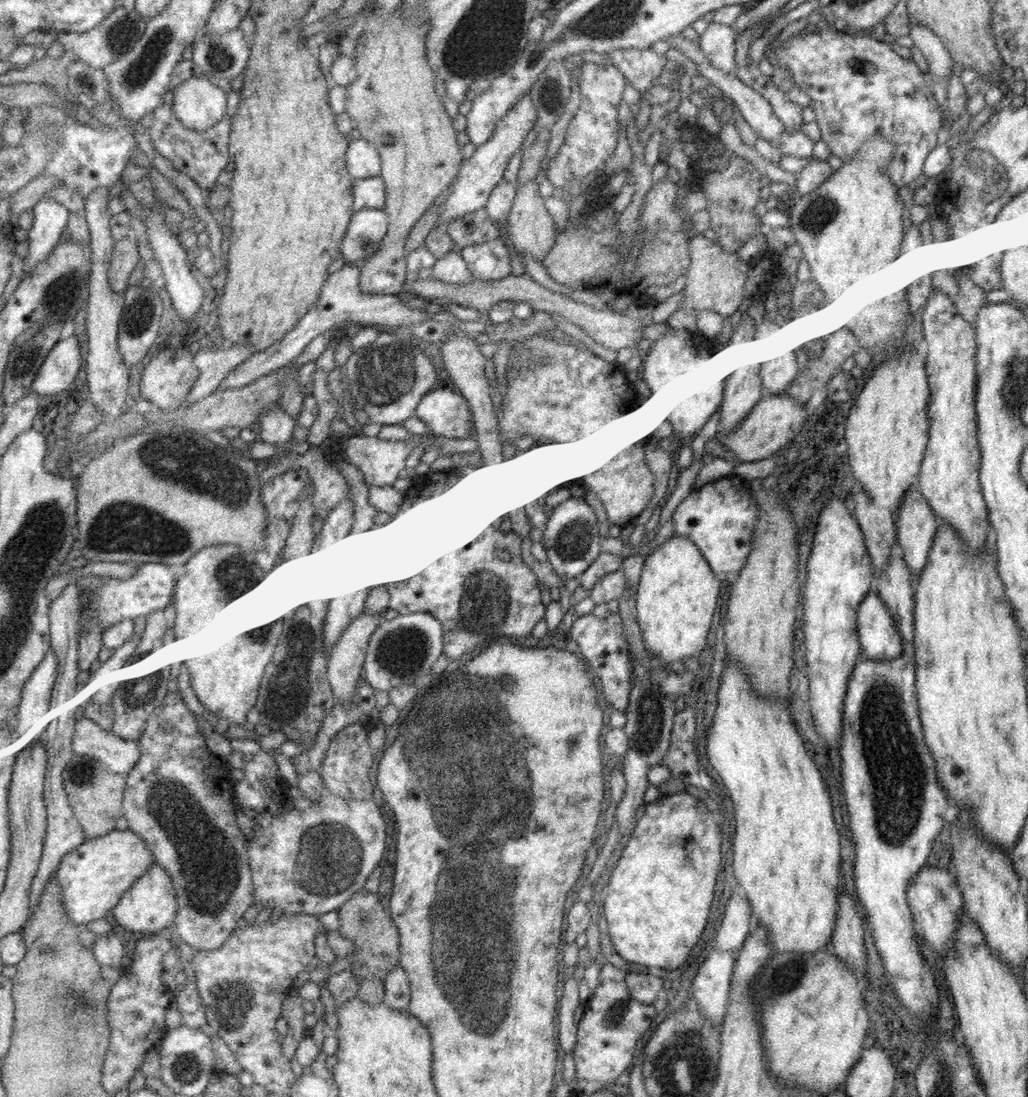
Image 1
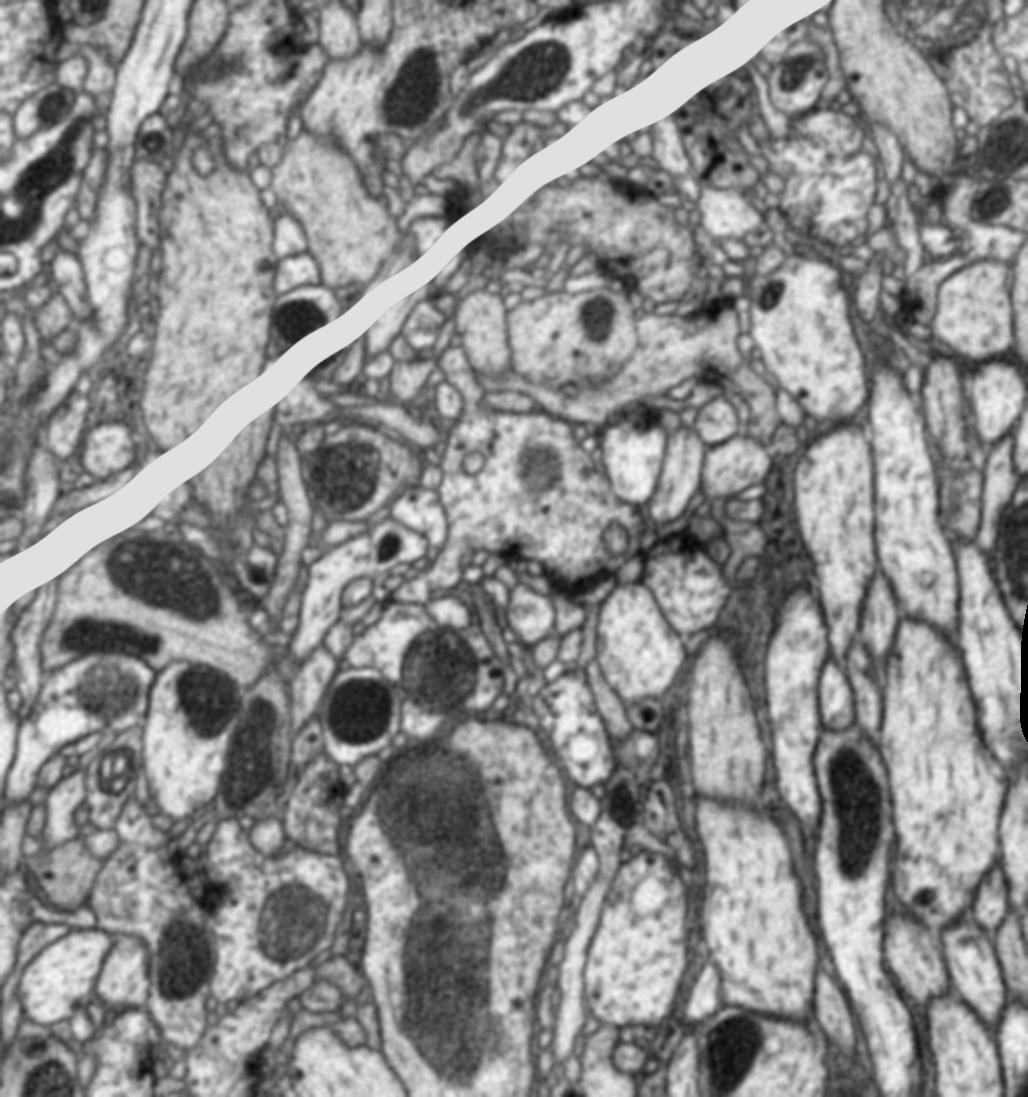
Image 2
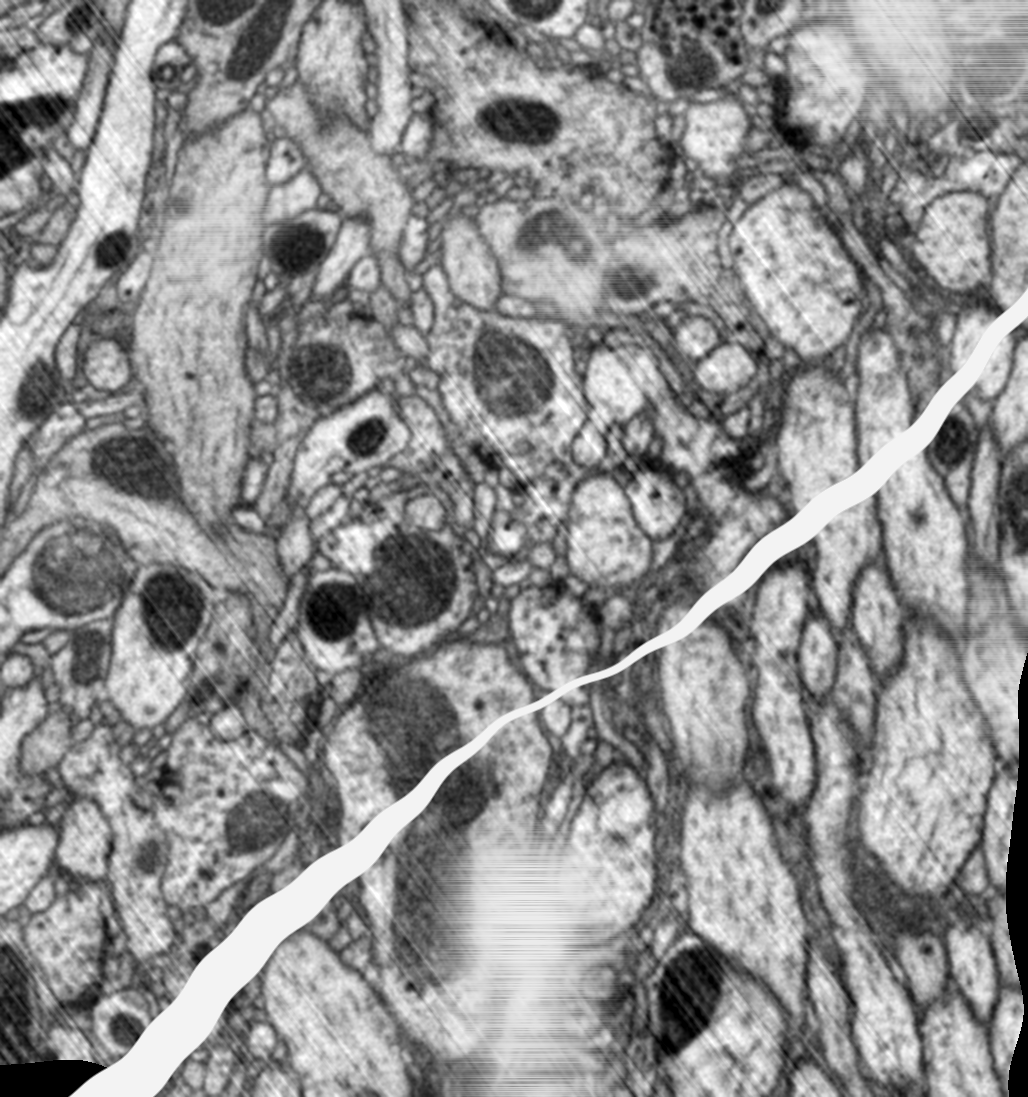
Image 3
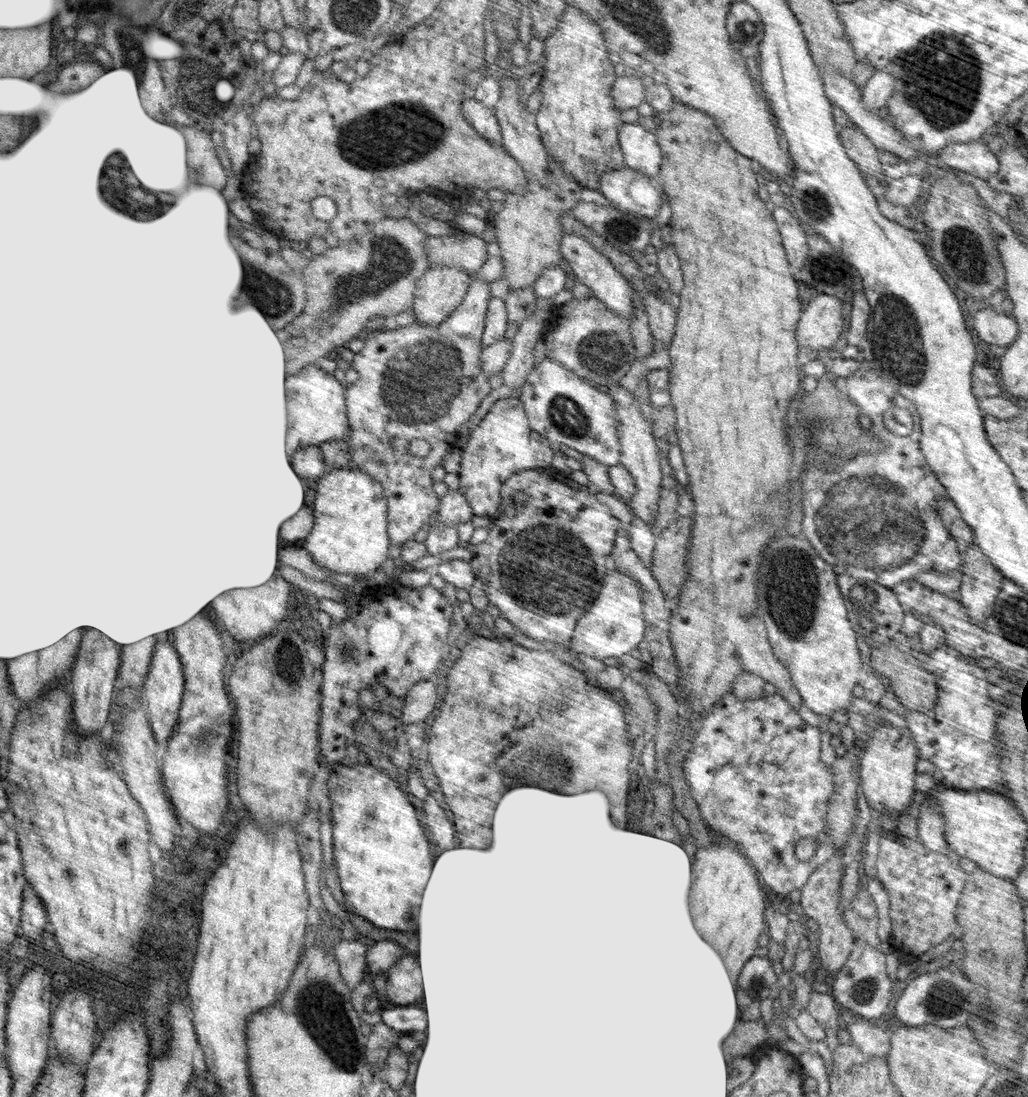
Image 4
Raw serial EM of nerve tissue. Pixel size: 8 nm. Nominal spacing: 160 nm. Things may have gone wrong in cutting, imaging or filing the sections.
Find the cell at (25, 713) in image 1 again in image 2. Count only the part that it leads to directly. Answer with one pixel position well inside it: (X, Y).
(100, 690)

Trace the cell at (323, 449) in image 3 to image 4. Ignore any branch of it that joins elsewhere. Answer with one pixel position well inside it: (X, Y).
(566, 411)

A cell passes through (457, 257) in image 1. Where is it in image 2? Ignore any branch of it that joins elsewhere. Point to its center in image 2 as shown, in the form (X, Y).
(405, 379)

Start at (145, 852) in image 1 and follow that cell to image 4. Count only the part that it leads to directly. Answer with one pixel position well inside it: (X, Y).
(982, 826)

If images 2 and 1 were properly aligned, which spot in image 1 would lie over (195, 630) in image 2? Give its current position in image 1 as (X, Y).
(228, 525)

